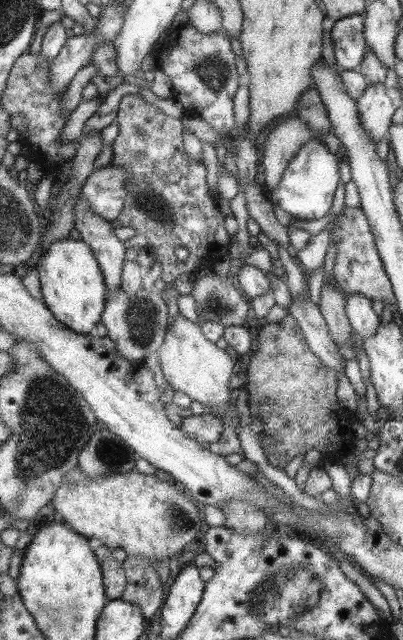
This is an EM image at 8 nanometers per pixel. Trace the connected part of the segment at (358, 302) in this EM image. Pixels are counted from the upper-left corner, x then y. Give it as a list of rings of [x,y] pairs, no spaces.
[[[351,293],[347,297],[347,314],[350,315],[351,326],[362,337],[372,336],[379,325],[381,317],[375,313],[372,301],[361,293]]]

